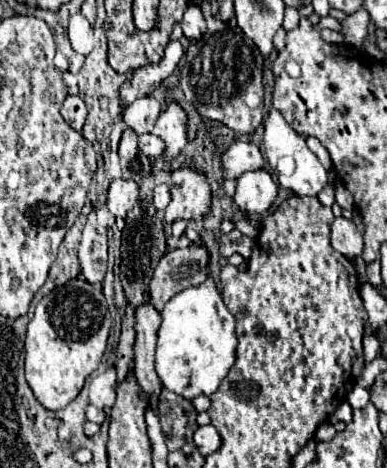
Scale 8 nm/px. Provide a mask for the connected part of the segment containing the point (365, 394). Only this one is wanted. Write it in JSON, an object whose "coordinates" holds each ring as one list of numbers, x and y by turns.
{"coordinates":[[355,385,353,391,347,395,347,401,349,401,349,405,353,409,363,409,369,403,369,391,359,387,359,385]]}

